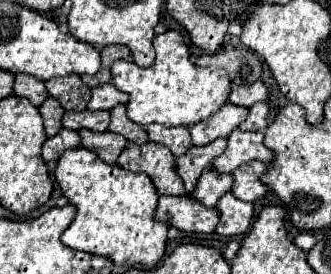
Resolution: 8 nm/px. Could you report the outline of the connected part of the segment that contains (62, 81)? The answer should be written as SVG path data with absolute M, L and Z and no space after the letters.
M80 75L54 77L46 81L46 89L54 99L60 101L64 109L70 109L70 111L84 111L92 93L92 89L82 83Z

